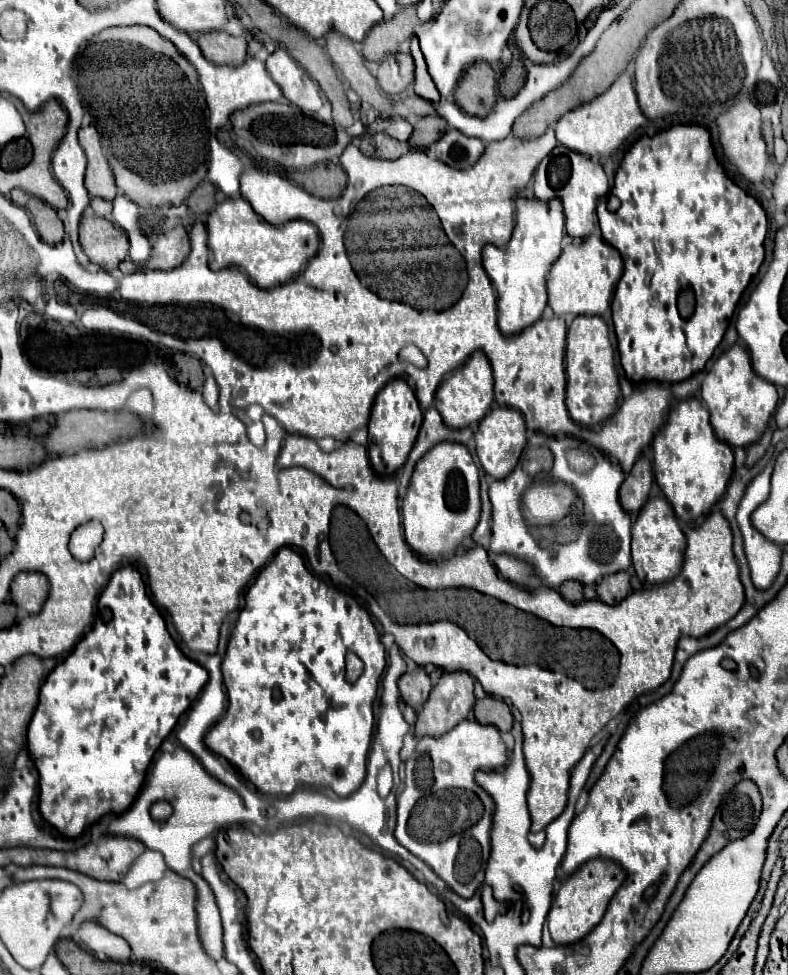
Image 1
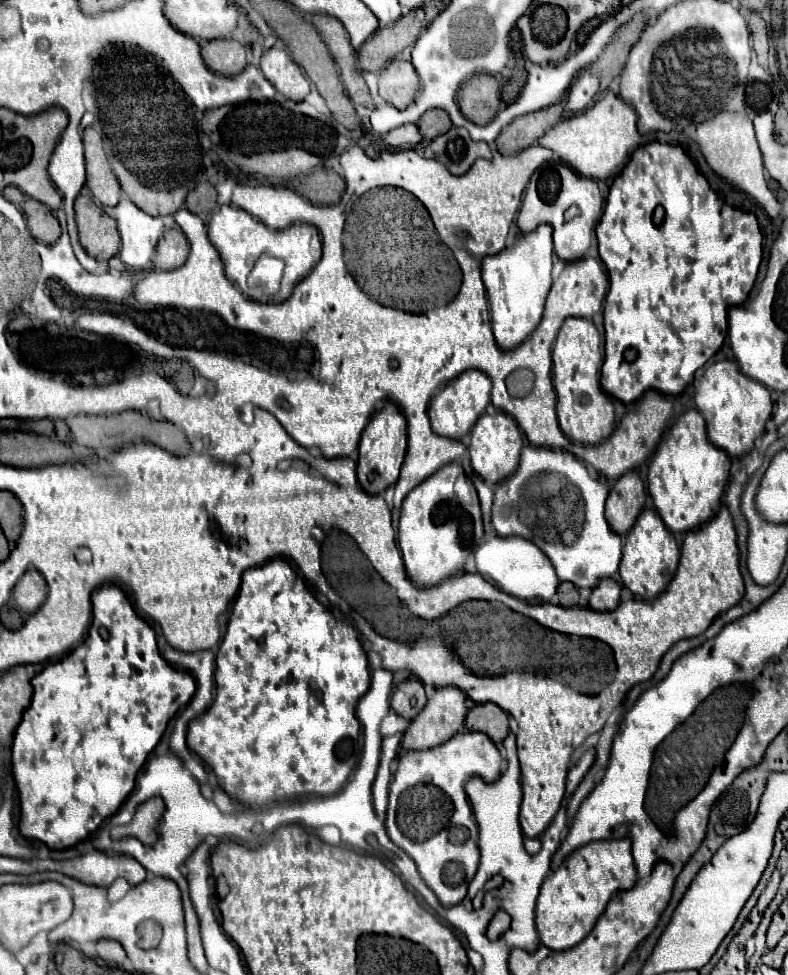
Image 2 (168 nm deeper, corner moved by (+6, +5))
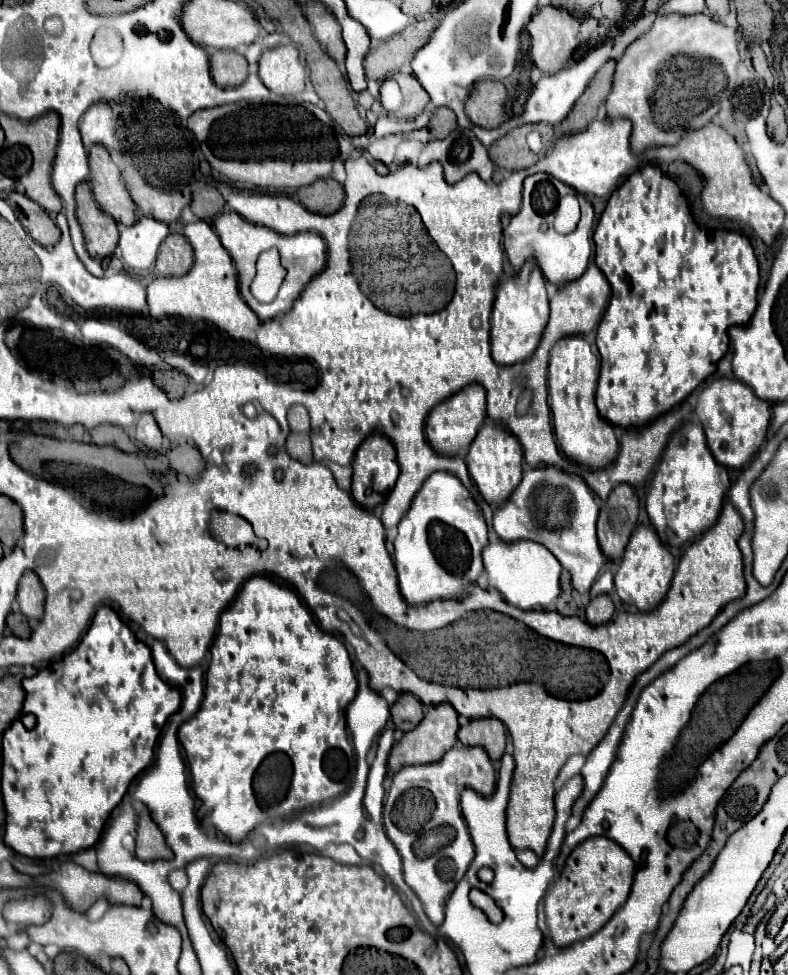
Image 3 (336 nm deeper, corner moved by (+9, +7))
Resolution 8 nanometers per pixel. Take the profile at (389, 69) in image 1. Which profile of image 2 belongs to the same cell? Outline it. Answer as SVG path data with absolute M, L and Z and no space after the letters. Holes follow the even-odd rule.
M393 59L379 71L379 95L397 109L405 109L419 91L419 75L409 61Z

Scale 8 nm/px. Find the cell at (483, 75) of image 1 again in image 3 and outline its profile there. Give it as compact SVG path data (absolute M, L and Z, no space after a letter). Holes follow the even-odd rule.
M484 79L474 85L466 103L466 115L474 125L496 129L504 121L504 101L506 87L500 81Z

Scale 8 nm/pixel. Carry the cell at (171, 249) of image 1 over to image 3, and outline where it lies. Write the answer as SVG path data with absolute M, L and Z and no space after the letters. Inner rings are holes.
M170 233L168 239L160 245L160 255L156 259L156 271L164 277L186 275L192 269L194 253L184 235Z

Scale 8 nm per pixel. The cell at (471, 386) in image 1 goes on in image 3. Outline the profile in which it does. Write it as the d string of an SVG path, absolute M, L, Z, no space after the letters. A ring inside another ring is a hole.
M468 385L464 387L460 393L452 395L450 399L442 401L440 405L436 405L428 419L426 419L426 439L430 443L430 447L434 451L438 451L442 457L450 455L456 457L460 455L460 451L468 449L470 443L474 441L478 429L482 427L486 419L486 391L482 389L482 385Z

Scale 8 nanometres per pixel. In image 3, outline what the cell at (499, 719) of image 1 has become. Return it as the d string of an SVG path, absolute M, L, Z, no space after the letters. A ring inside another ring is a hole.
M472 719L458 731L458 739L466 747L484 747L488 757L496 761L506 749L506 727L498 719Z

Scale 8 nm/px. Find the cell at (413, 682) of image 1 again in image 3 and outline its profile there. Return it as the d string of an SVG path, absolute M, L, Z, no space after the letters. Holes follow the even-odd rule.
M402 693L398 701L390 707L390 713L392 713L392 721L396 729L406 733L406 731L412 731L420 723L420 719L424 717L424 707L414 695Z

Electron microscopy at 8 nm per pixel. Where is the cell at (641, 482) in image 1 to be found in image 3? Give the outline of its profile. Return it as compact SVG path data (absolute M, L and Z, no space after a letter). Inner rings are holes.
M618 485L600 509L598 543L600 551L610 561L620 561L630 533L636 527L638 497L630 485Z

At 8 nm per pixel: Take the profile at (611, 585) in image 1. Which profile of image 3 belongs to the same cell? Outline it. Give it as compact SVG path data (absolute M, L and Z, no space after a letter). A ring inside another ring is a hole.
M598 595L586 607L586 621L592 625L604 625L614 615L614 603L608 595Z

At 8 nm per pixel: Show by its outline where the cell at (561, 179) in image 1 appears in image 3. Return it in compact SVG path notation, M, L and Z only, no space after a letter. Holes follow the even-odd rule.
M536 173L524 179L522 209L518 215L510 219L510 225L504 229L504 253L514 271L520 271L520 267L526 261L532 260L532 263L536 263L536 267L542 271L546 281L554 283L556 287L562 287L568 281L576 281L586 271L590 258L592 227L594 227L594 209L592 209L592 203L584 195L578 195L572 187L554 179L552 175ZM564 195L574 195L580 201L580 213L582 213L576 229L568 235L556 233L552 227L552 217L550 217L550 213L556 207L556 201Z

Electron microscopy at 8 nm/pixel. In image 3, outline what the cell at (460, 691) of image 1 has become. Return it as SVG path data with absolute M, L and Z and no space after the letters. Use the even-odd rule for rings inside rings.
M442 703L442 705L426 707L426 713L424 713L424 719L420 721L420 725L414 731L404 733L404 737L398 743L394 743L390 757L388 757L388 775L394 775L396 771L400 771L406 765L426 765L426 763L440 761L444 757L444 753L458 743L456 731L458 731L458 715L452 709L452 705Z

